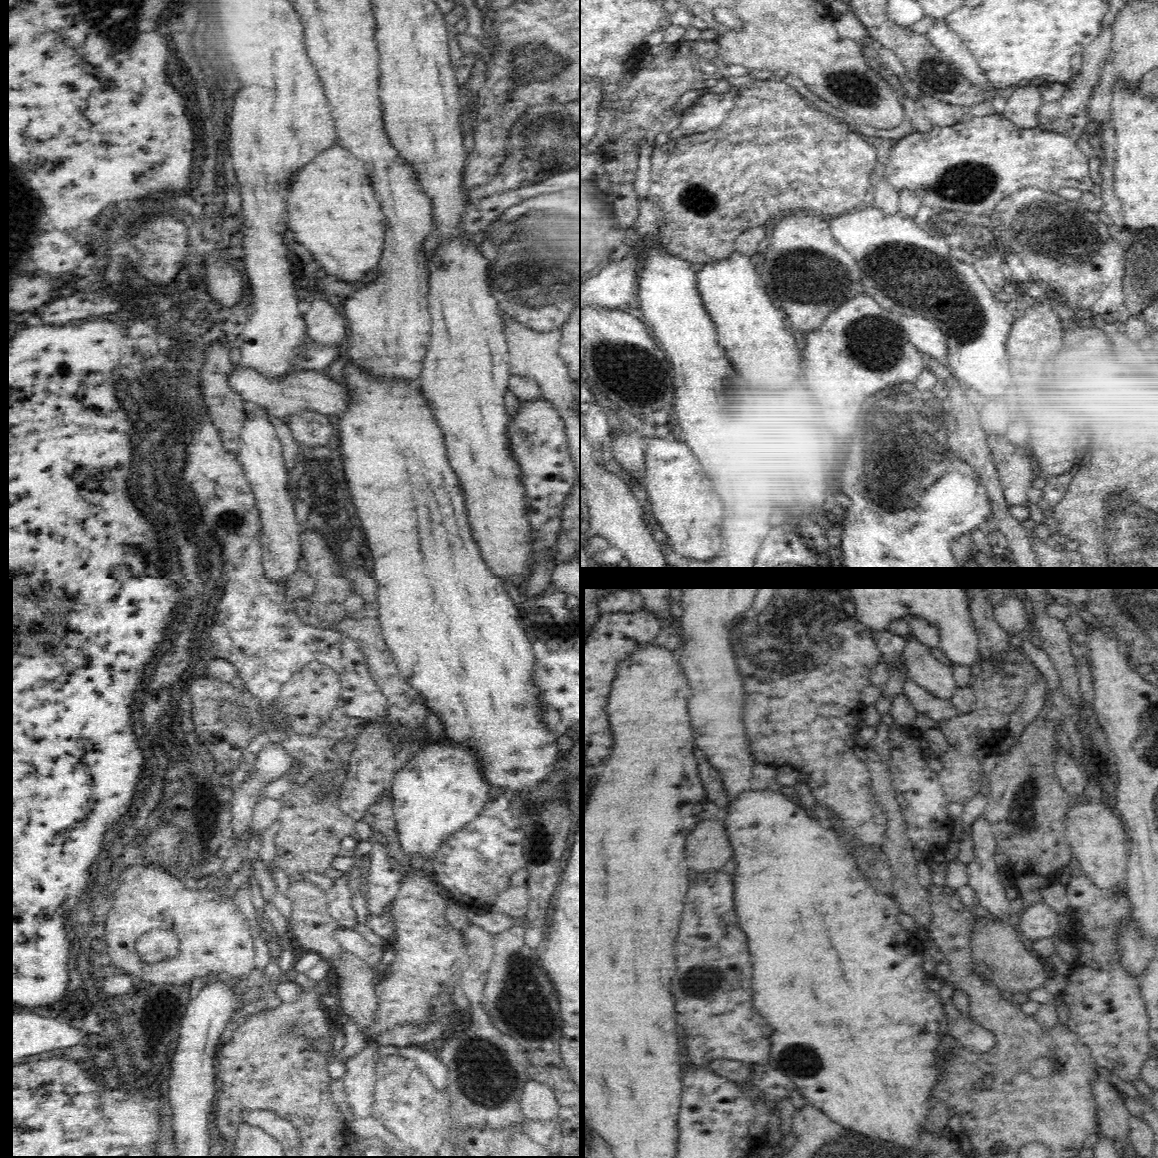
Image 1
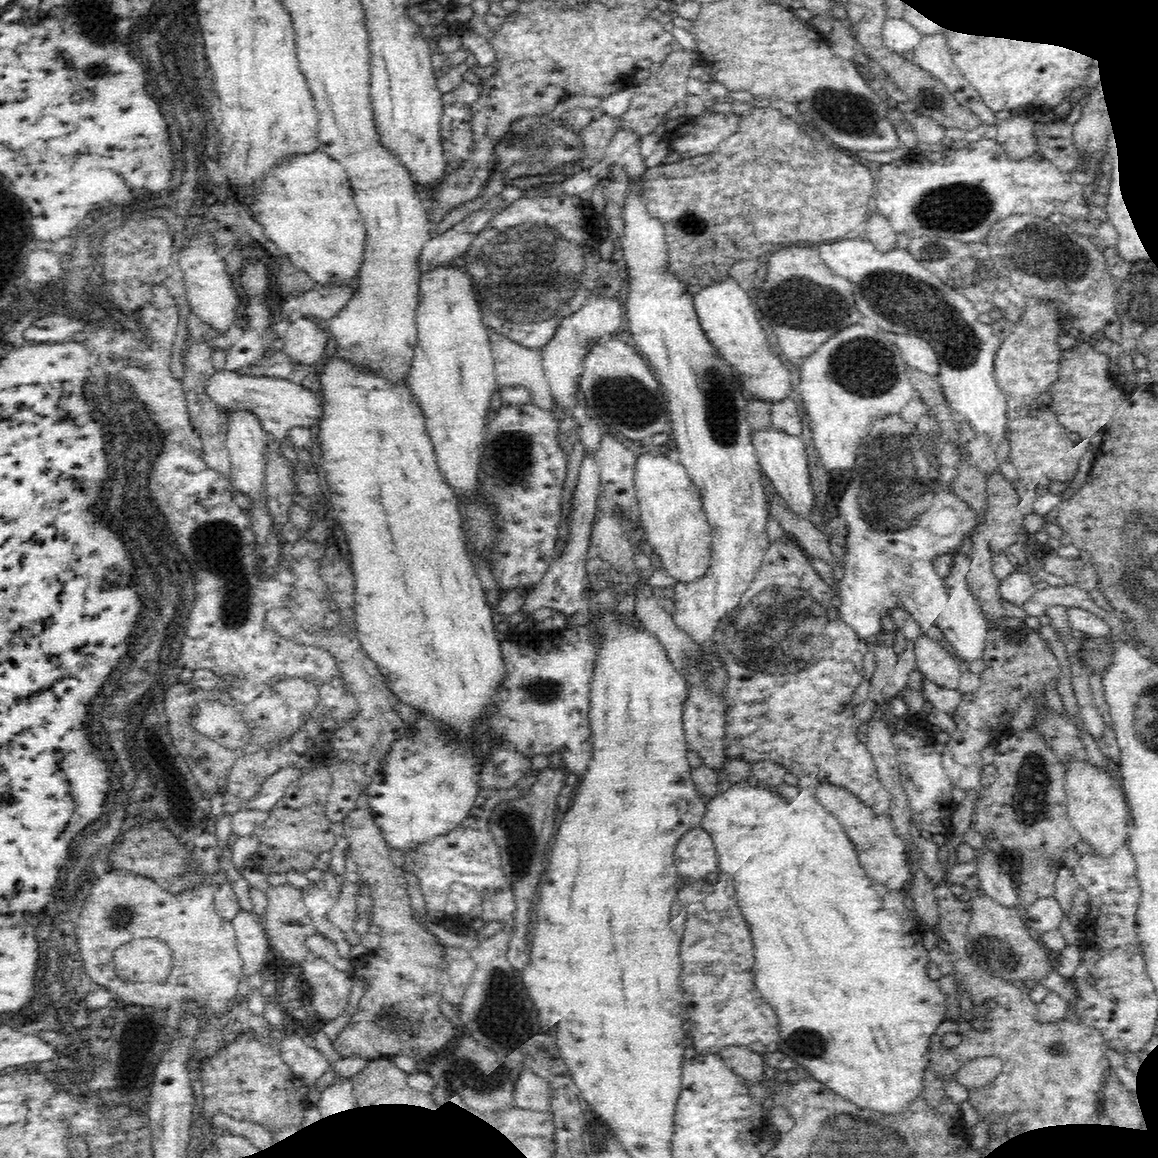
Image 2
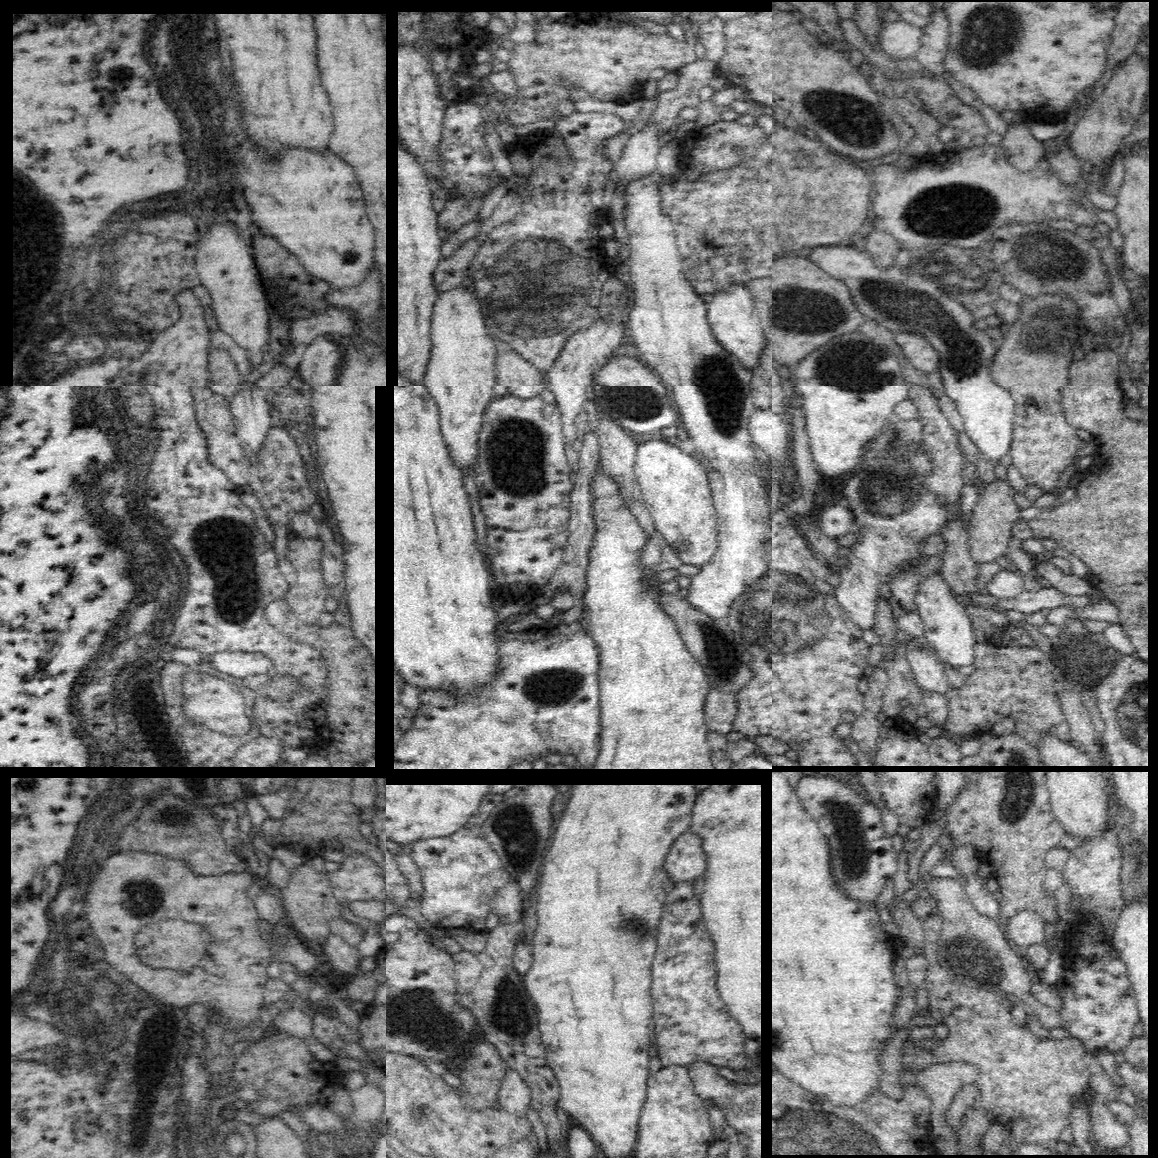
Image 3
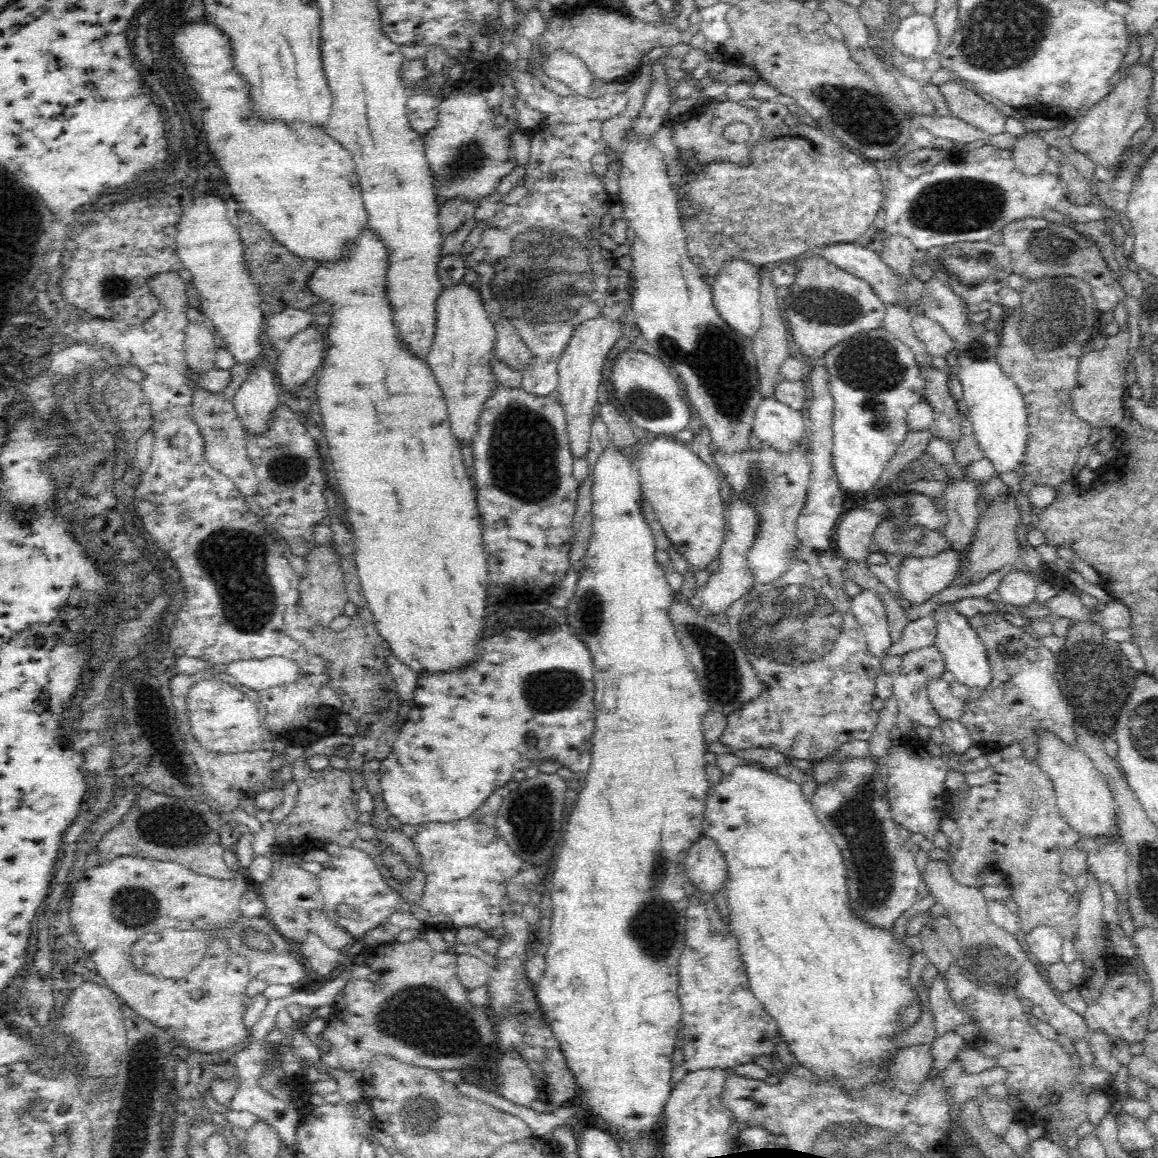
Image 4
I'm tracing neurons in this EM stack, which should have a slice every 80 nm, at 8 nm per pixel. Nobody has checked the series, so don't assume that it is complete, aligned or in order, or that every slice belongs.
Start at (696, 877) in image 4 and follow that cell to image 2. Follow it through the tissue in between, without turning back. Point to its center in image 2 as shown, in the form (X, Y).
(696, 860)

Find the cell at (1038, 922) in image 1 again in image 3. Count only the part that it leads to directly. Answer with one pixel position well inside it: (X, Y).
(1025, 928)

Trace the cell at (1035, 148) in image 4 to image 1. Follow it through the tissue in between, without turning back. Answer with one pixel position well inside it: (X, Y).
(1022, 109)

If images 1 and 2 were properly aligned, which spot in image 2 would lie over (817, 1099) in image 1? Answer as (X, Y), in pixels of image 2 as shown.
(819, 1081)

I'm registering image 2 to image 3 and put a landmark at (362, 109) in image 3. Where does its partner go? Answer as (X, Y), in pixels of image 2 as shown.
(352, 105)

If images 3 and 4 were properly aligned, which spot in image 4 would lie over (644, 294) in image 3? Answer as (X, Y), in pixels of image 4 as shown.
(646, 276)

